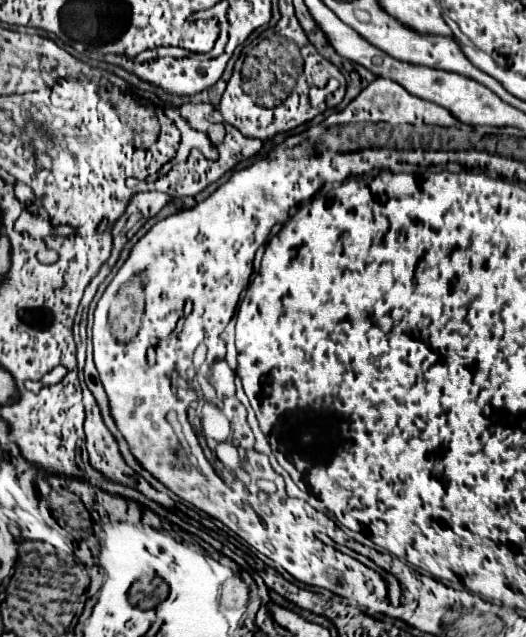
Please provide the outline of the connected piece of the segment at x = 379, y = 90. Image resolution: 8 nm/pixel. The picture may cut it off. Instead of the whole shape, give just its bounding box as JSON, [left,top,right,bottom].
[322,79,456,127]

